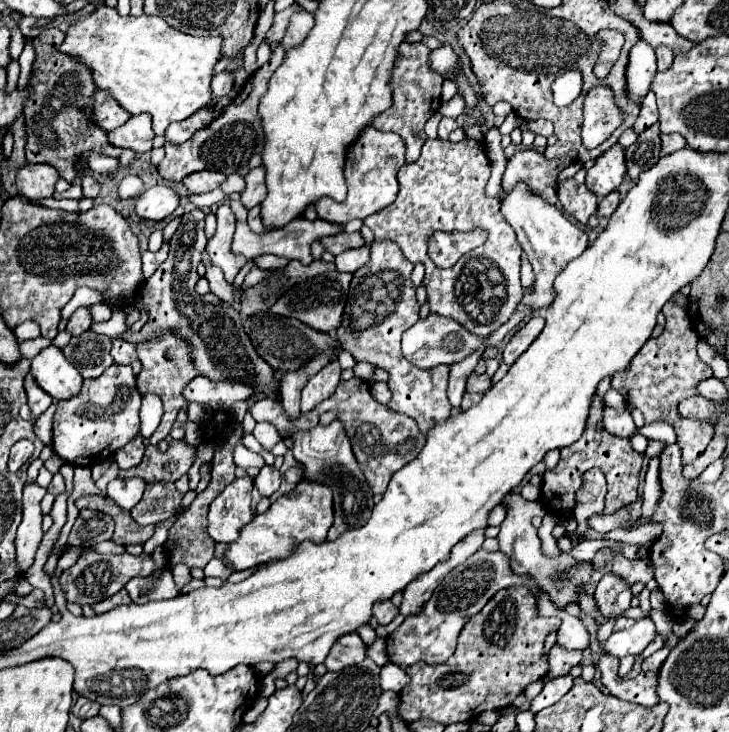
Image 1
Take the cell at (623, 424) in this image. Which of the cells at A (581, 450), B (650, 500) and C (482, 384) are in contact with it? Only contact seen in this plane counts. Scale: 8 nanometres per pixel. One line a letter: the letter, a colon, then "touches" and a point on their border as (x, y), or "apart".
A: touches (608, 431)
B: apart
C: apart

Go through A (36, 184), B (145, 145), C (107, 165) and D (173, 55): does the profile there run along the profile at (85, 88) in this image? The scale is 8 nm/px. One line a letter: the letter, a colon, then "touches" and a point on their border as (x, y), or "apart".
A: touches (48, 164)
B: touches (111, 144)
C: touches (102, 154)
D: touches (77, 60)

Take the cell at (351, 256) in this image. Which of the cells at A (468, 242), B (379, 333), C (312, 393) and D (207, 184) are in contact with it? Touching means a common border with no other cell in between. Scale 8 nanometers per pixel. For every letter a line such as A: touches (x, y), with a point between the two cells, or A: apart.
A: apart
B: touches (366, 263)
C: apart
D: apart

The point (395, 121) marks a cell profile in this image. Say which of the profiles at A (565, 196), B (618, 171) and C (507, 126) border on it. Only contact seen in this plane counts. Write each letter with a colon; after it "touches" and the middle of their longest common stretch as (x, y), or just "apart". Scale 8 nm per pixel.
A: apart
B: apart
C: apart

